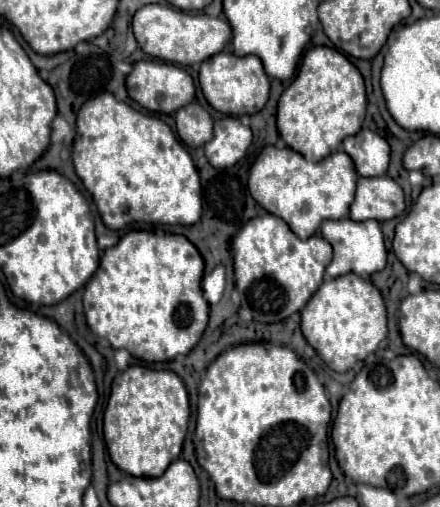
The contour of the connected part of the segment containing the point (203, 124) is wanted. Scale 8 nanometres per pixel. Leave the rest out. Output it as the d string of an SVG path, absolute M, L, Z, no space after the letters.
M189 103L175 113L175 127L181 141L187 147L197 149L203 147L207 139L211 139L213 119L199 103Z

